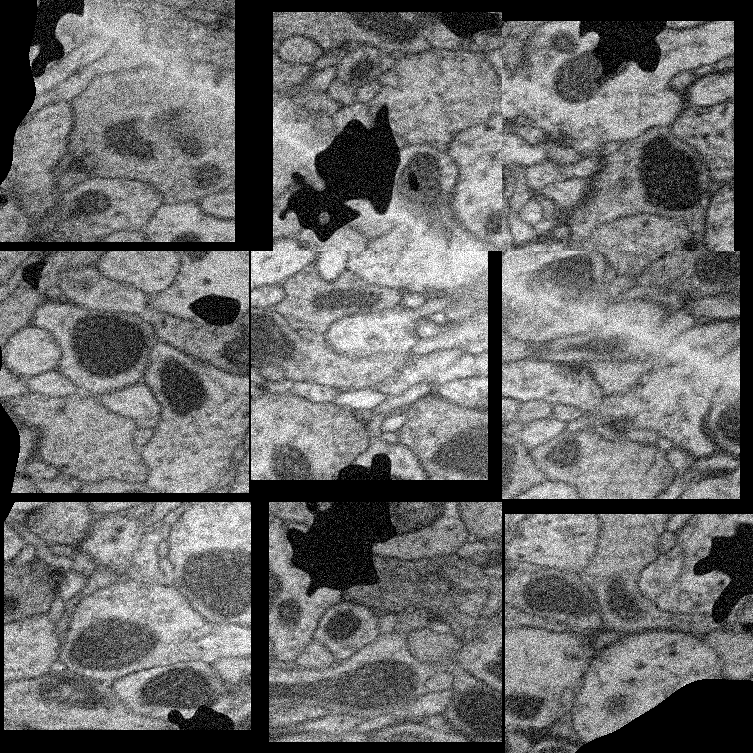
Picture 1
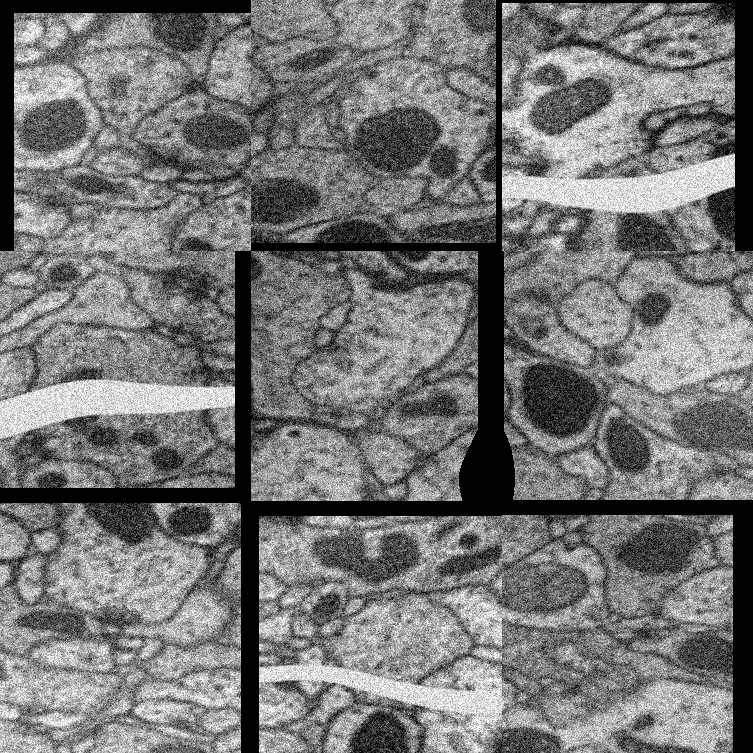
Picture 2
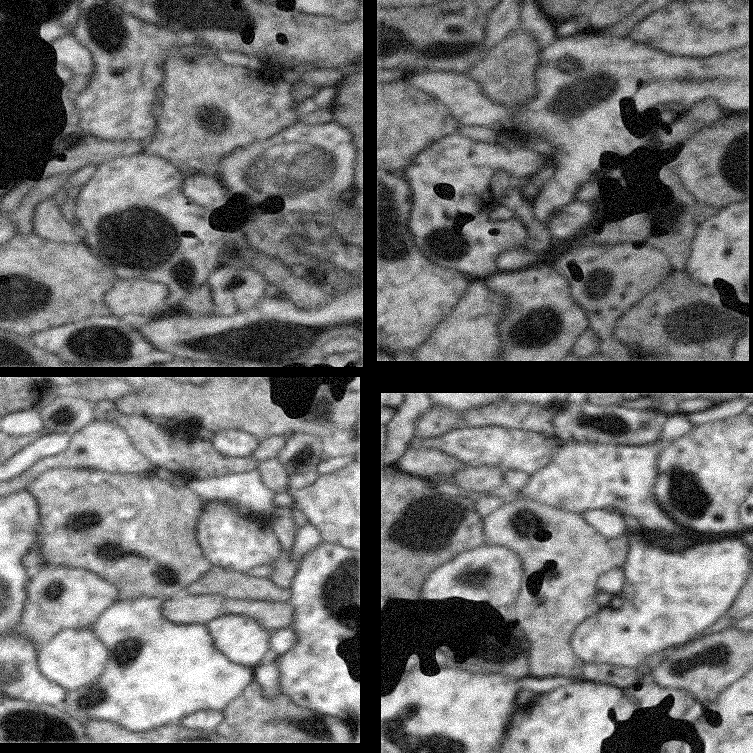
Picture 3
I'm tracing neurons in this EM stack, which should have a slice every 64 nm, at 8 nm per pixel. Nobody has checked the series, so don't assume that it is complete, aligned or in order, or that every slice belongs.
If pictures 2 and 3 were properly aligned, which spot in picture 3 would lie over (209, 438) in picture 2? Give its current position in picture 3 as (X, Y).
(208, 558)

